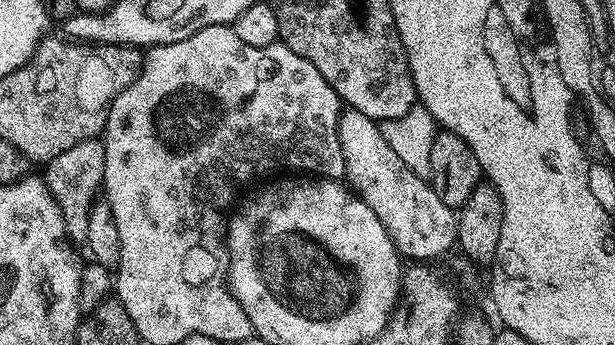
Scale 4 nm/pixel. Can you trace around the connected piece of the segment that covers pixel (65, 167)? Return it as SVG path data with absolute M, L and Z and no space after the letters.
M88 138L75 148L67 148L67 152L59 152L44 167L43 181L54 201L57 202L59 212L65 221L65 233L74 243L84 243L87 236L87 216L105 181L105 156L107 146L97 138Z

